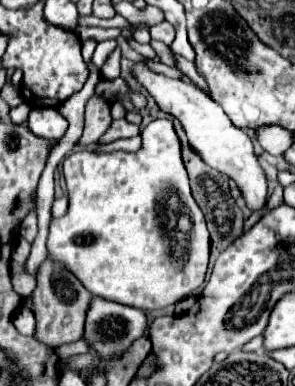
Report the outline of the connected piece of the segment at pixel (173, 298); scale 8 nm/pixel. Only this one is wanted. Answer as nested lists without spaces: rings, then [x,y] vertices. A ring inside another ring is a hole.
[[[152,120],[142,130],[142,148],[138,152],[72,152],[64,160],[64,172],[68,188],[68,212],[62,218],[50,222],[46,248],[50,260],[64,264],[90,294],[140,310],[160,310],[180,302],[204,282],[210,254],[210,236],[204,214],[190,194],[188,172],[182,162],[182,146],[172,120]],[[168,188],[176,188],[176,192],[180,192],[180,200],[184,200],[192,212],[188,264],[176,264],[176,260],[172,260],[172,252],[168,252],[168,236],[160,232],[160,220],[156,220],[156,200],[160,200]]]

